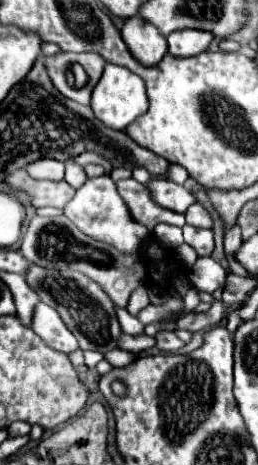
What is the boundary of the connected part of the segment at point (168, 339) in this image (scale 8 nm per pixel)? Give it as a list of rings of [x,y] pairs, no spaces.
[[[159,332],[155,336],[155,340],[157,340],[157,348],[161,352],[175,353],[179,348],[185,346],[185,342],[175,332]]]

